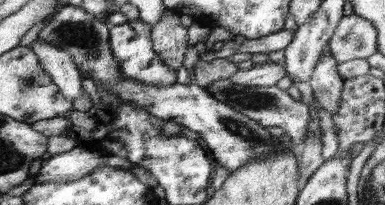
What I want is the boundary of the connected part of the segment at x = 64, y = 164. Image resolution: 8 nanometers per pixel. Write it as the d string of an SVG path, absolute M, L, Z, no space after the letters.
M76 146L67 153L52 155L42 162L41 169L34 175L37 183L65 183L82 179L101 166L118 167L131 171L136 164L123 156L98 156L98 152Z

